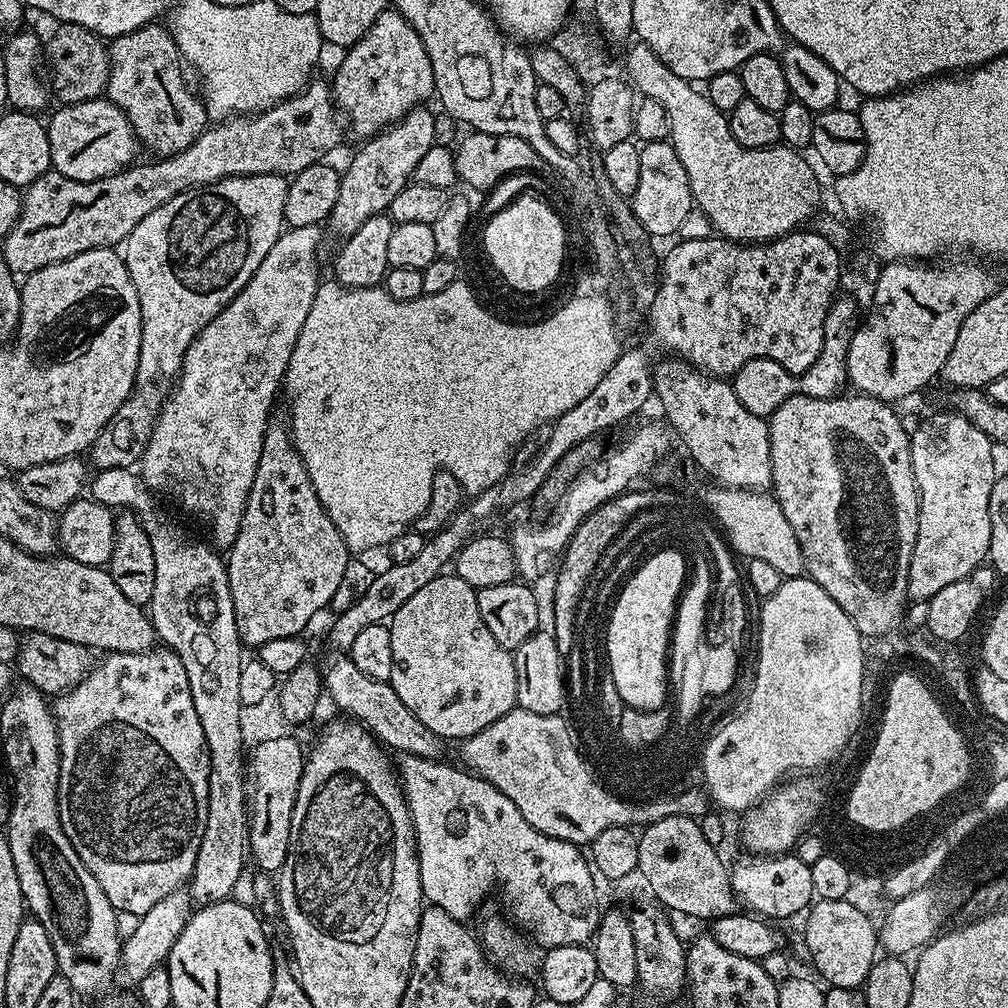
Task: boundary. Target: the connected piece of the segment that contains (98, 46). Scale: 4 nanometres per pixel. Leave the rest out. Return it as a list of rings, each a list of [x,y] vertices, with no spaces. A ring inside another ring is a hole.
[[[60,22],[55,25],[52,37],[46,40],[46,60],[52,63],[50,92],[60,99],[61,105],[99,100],[107,93],[110,78],[108,44],[91,28]]]

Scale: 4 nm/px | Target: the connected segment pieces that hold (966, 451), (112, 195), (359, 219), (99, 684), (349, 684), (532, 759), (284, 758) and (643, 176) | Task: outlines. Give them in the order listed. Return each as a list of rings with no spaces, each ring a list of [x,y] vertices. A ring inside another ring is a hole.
[[[955,410],[936,412],[929,420],[924,420],[911,433],[910,458],[914,466],[914,478],[920,495],[918,514],[918,538],[914,542],[914,554],[910,558],[908,575],[908,599],[931,601],[934,594],[944,592],[959,580],[967,580],[972,571],[985,563],[990,546],[990,490],[998,475],[996,460],[992,457],[992,439],[974,422]]]
[[[309,83],[297,96],[278,102],[273,108],[255,114],[237,114],[229,119],[213,123],[205,128],[186,150],[177,156],[157,159],[157,164],[133,163],[123,172],[115,172],[94,182],[78,182],[74,178],[66,178],[54,170],[42,174],[34,183],[23,189],[20,201],[18,222],[3,237],[2,255],[13,274],[27,274],[34,270],[42,270],[42,266],[50,266],[54,262],[62,262],[66,258],[74,258],[74,254],[82,254],[95,248],[116,248],[127,240],[130,230],[150,214],[150,210],[158,210],[170,198],[182,194],[201,184],[213,184],[231,176],[253,176],[254,174],[278,174],[289,178],[296,176],[306,166],[319,164],[325,159],[327,152],[332,152],[340,144],[340,124],[336,121],[338,109],[332,98],[331,87],[327,83]]]
[[[421,106],[415,108],[410,114],[406,114],[397,124],[389,124],[383,132],[365,139],[364,144],[356,152],[356,157],[348,164],[348,169],[343,169],[340,178],[340,189],[338,190],[338,202],[334,202],[334,210],[329,214],[326,224],[332,227],[340,235],[340,238],[346,238],[366,222],[366,218],[374,218],[387,213],[390,202],[408,183],[412,180],[414,166],[418,166],[418,161],[430,150],[432,145],[437,143],[436,120],[432,117],[431,107]]]
[[[154,646],[149,652],[139,652],[138,654],[126,654],[125,652],[113,652],[103,657],[104,661],[97,663],[91,669],[87,676],[74,685],[67,692],[63,692],[55,697],[54,703],[51,705],[53,718],[56,720],[58,746],[60,747],[60,777],[57,782],[57,806],[60,810],[61,828],[65,831],[66,838],[70,838],[70,846],[74,846],[74,850],[78,854],[78,858],[82,858],[82,862],[86,866],[86,870],[90,870],[90,874],[94,874],[94,878],[98,882],[98,886],[102,886],[102,890],[106,894],[106,898],[110,898],[113,908],[117,912],[130,911],[131,914],[141,916],[146,914],[146,910],[150,910],[150,906],[155,906],[157,902],[162,902],[162,898],[166,898],[166,894],[177,891],[181,887],[180,884],[189,879],[192,874],[192,867],[198,858],[198,846],[202,842],[202,830],[206,830],[206,810],[208,809],[208,775],[210,774],[210,754],[206,746],[206,734],[202,734],[202,722],[198,722],[198,714],[194,711],[194,698],[190,698],[190,682],[186,682],[186,666],[182,666],[182,662],[176,655],[163,646]]]
[[[332,654],[325,664],[322,664],[322,688],[328,696],[341,708],[347,717],[363,724],[381,745],[387,746],[396,754],[414,754],[418,758],[430,758],[439,760],[445,754],[445,741],[434,730],[422,726],[406,706],[394,694],[391,683],[387,680],[375,680],[366,678],[358,666],[354,666],[352,659],[346,654]]]
[[[519,706],[511,708],[502,714],[502,718],[498,718],[498,722],[486,726],[486,730],[459,741],[459,763],[467,771],[502,790],[502,794],[518,806],[522,818],[526,818],[534,830],[577,846],[589,845],[607,828],[636,824],[647,826],[671,816],[689,816],[691,820],[699,821],[700,816],[707,814],[710,797],[703,787],[698,787],[693,794],[679,791],[673,796],[661,794],[654,804],[639,808],[631,806],[628,798],[616,794],[611,796],[596,781],[597,773],[592,768],[593,773],[588,769],[589,761],[580,748],[576,749],[564,718],[560,714],[534,714],[534,710]]]
[[[291,734],[263,742],[262,745],[253,747],[250,759],[246,764],[246,772],[250,777],[250,807],[248,810],[248,847],[250,856],[256,859],[256,868],[261,872],[276,874],[286,862],[286,854],[290,846],[290,818],[294,814],[294,798],[298,794],[298,782],[302,778],[305,749],[300,749],[300,744]]]
[[[659,140],[649,144],[640,144],[638,158],[638,190],[630,197],[633,213],[645,228],[647,235],[675,237],[680,231],[686,214],[694,210],[690,178],[678,159],[678,150],[674,150],[671,140]]]

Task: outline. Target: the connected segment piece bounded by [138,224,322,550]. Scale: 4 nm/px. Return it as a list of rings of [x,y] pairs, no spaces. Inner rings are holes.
[[[315,224],[314,226],[288,228],[281,232],[278,242],[274,242],[274,246],[270,246],[270,254],[266,254],[266,258],[262,258],[262,266],[258,266],[258,270],[254,270],[254,278],[250,278],[250,282],[246,282],[244,289],[220,311],[218,318],[214,318],[214,322],[210,322],[210,326],[203,328],[198,334],[198,338],[194,338],[194,342],[190,342],[184,355],[184,365],[175,381],[172,394],[162,406],[160,416],[150,434],[150,442],[138,465],[138,475],[144,481],[144,485],[148,487],[148,491],[159,494],[161,497],[163,497],[162,495],[169,496],[182,511],[189,512],[208,531],[209,537],[207,536],[207,539],[220,550],[231,548],[234,538],[238,538],[238,530],[242,526],[242,514],[246,510],[250,486],[254,482],[254,474],[258,470],[258,458],[262,458],[262,442],[270,423],[268,411],[271,410],[272,403],[276,400],[276,391],[278,393],[281,391],[284,375],[290,362],[290,354],[298,342],[298,334],[302,334],[302,325],[306,323],[306,314],[310,314],[310,306],[314,306],[316,290],[322,283],[320,264],[316,261],[316,255],[320,252],[320,231],[322,231],[321,225]]]

